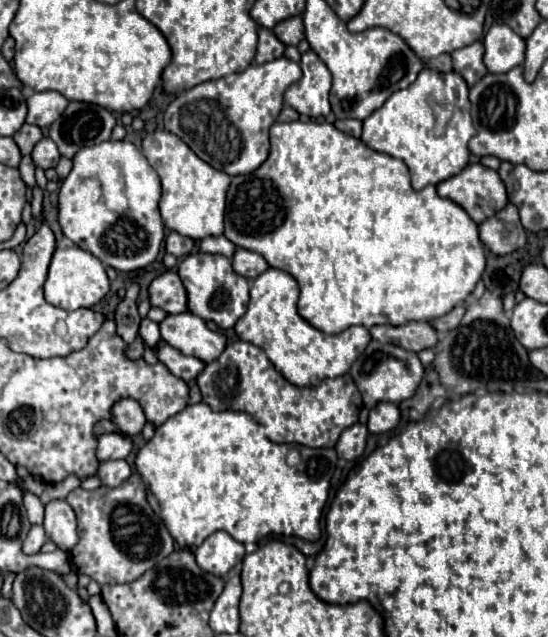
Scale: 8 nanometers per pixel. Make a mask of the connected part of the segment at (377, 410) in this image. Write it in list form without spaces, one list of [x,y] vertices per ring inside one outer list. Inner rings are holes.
[[[381,403],[371,409],[367,427],[371,433],[387,433],[399,423],[399,417],[401,413],[395,403]]]

